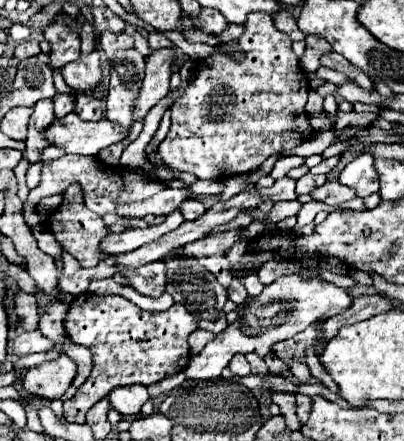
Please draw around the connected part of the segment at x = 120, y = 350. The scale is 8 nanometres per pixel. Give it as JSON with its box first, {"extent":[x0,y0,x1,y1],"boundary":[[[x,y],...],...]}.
{"extent":[64,294,198,424],"boundary":[[[80,294],[68,306],[64,320],[66,336],[92,352],[92,372],[70,402],[64,402],[68,422],[84,424],[86,412],[106,398],[114,388],[144,384],[150,386],[166,376],[178,374],[190,360],[188,336],[198,328],[196,318],[182,304],[166,312],[146,312],[122,296]]]}

